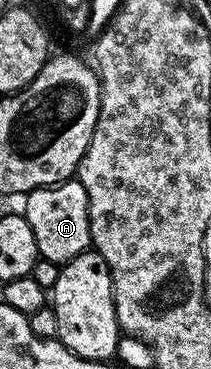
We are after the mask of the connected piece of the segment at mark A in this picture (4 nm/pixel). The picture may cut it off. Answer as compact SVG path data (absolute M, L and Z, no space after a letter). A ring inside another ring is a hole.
M78 180L60 182L58 186L42 186L26 195L25 217L42 257L60 264L71 262L91 246L91 221L87 193Z

